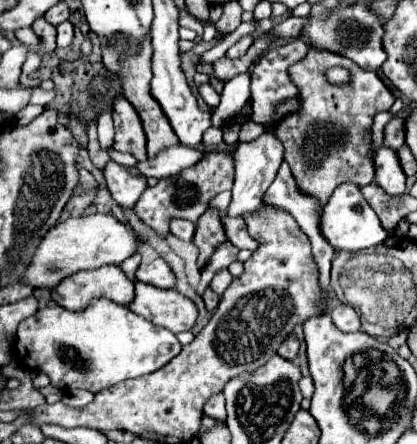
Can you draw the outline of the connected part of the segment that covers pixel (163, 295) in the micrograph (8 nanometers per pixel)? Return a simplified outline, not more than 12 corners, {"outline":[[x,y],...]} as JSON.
{"outline":[[135,284],[129,308],[173,334],[191,330],[197,306],[177,290]]}

